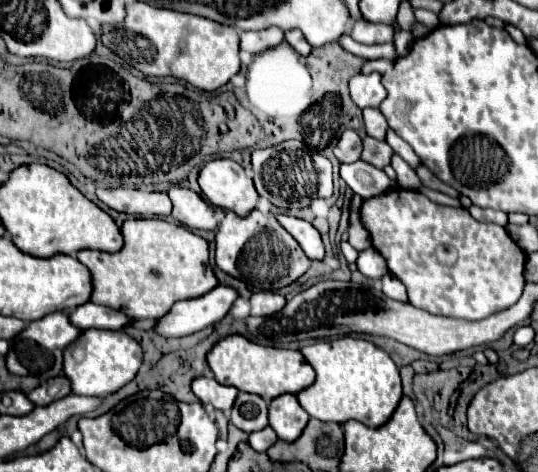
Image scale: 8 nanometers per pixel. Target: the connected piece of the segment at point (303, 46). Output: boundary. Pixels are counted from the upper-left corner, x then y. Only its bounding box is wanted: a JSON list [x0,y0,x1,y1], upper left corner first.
[285,30,311,54]

